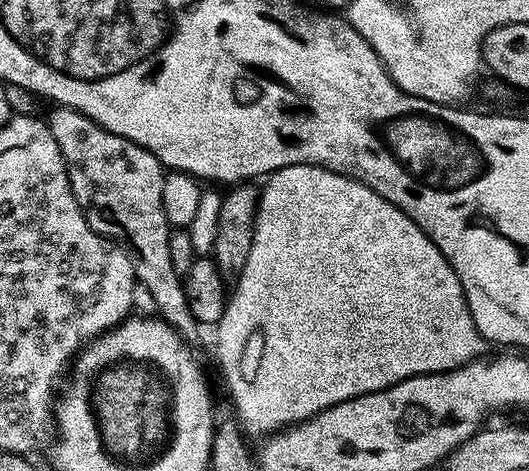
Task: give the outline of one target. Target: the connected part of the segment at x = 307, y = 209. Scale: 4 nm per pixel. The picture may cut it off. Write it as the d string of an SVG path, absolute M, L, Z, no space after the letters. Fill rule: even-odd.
M290 165L267 176L260 193L260 208L256 214L254 245L250 245L250 258L242 277L234 284L233 293L224 304L224 312L219 323L215 324L216 359L220 362L220 371L224 374L224 383L228 386L228 395L236 406L238 422L249 436L267 436L281 429L313 419L319 411L330 409L342 401L350 401L359 395L384 391L396 383L406 381L415 375L439 375L442 371L453 371L465 367L472 360L485 354L486 341L470 317L466 297L454 269L442 257L440 250L390 201L386 201L374 189L365 183L359 183L345 175L328 171L324 167L310 165Z

